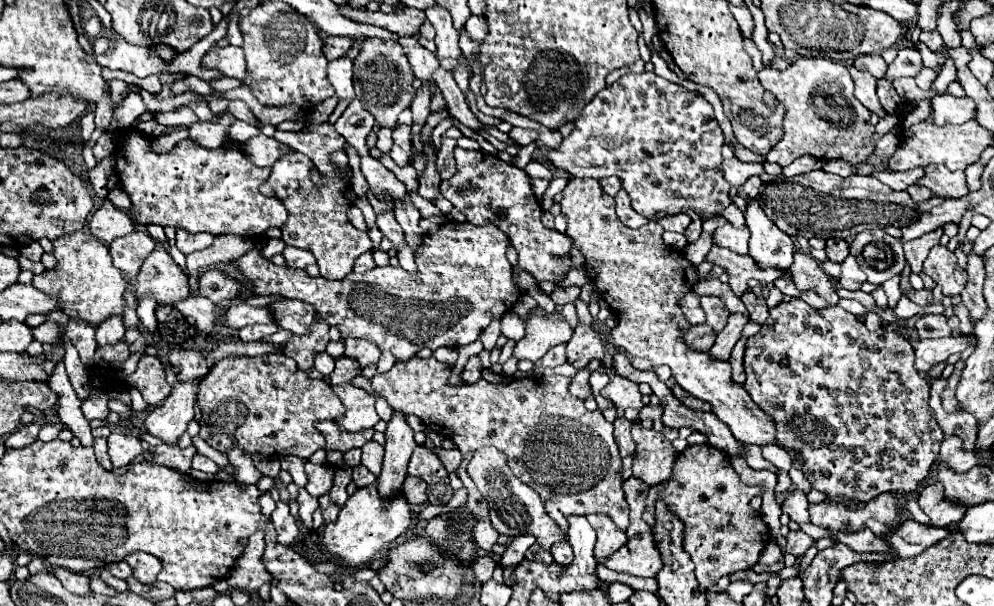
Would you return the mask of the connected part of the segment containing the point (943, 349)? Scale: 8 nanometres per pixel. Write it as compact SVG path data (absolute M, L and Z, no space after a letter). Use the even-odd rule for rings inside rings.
M965 334L965 336L949 336L949 338L939 338L939 340L919 340L913 342L915 348L915 366L919 372L927 372L931 364L947 360L955 352L963 352L965 348L975 348L977 338L975 334Z

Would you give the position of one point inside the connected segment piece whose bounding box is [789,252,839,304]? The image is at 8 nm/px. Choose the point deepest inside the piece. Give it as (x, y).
(807, 274)

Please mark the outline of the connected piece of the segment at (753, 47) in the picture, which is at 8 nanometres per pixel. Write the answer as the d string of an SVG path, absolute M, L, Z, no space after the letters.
M745 38L743 40L743 46L745 46L745 52L753 58L753 68L759 72L763 68L763 62L761 62L761 50L757 48L757 44L751 40L751 38Z

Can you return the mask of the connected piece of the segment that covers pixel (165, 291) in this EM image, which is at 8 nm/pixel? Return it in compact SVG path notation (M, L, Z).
M157 246L149 256L147 260L143 262L137 278L133 280L133 290L135 290L135 296L137 296L137 304L139 300L149 292L155 296L157 304L161 306L173 306L175 300L185 300L189 298L189 286L187 286L187 274L173 262L173 258L169 256L169 252L163 248L163 246Z

